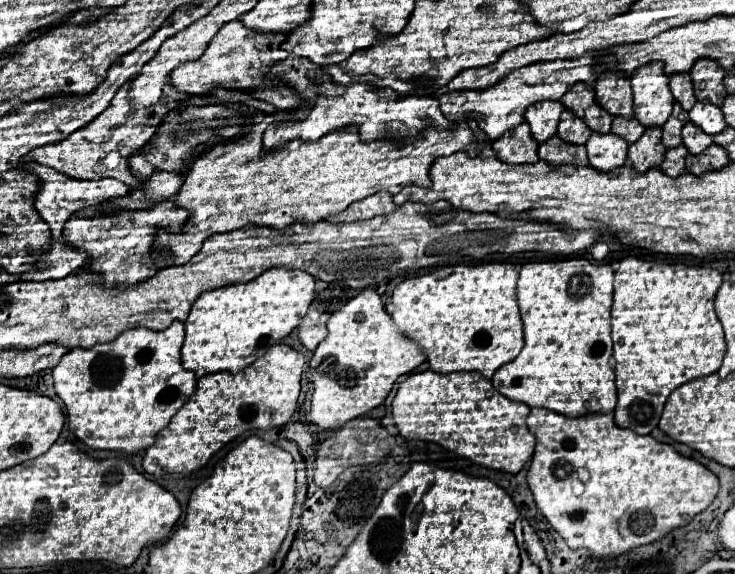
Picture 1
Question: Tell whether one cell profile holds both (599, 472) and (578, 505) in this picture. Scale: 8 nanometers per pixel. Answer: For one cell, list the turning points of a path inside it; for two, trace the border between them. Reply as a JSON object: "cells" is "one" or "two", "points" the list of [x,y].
{"cells":"one","points":[[589,491]]}

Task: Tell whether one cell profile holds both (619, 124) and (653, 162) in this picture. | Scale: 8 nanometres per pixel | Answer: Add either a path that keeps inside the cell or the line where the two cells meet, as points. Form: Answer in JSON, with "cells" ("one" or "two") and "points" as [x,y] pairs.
{"cells":"two","points":[[629,144],[633,144],[634,142],[636,142],[636,140],[639,140],[640,136],[642,136],[642,134],[646,131],[646,128]]}

